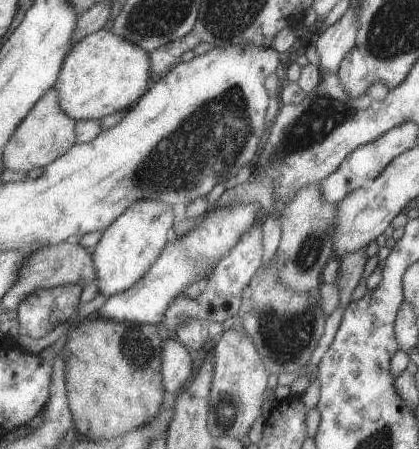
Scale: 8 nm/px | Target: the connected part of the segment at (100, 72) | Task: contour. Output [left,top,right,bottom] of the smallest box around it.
[55,29,154,122]

